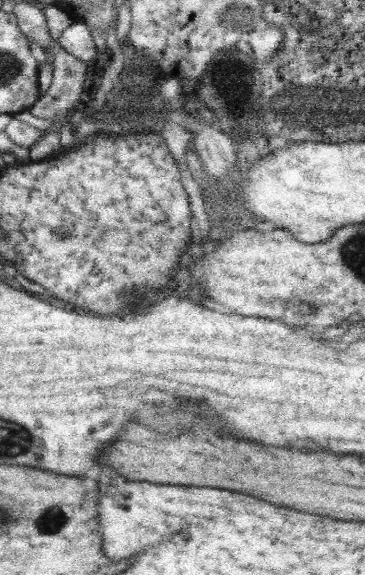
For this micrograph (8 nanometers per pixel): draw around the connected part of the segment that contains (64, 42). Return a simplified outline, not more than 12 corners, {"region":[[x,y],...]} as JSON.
{"region":[[73,22],[58,39],[60,50],[93,64],[98,53],[91,30]]}

